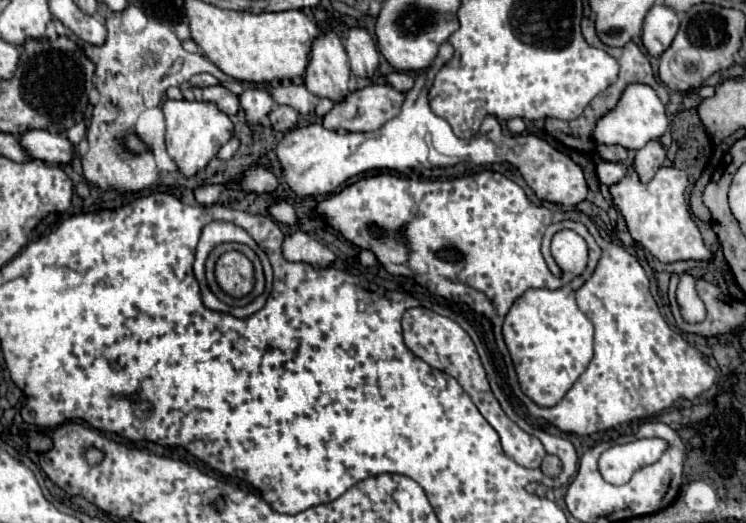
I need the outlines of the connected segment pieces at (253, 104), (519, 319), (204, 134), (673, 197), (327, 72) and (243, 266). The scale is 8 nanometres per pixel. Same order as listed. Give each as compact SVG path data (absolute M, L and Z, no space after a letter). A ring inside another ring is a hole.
M246 88L242 94L238 94L240 100L240 108L246 112L246 120L250 126L258 126L270 112L270 102L272 108L276 106L272 96L268 92L262 92L260 88ZM266 104L268 104L268 112L266 112Z
M562 220L562 222L548 226L542 239L541 252L549 270L556 276L560 276L562 272L550 254L550 240L552 240L552 234L556 234L562 228L570 228L586 240L590 248L590 260L588 260L586 272L574 278L572 282L568 282L560 290L526 290L522 296L514 300L502 326L504 342L512 356L520 388L532 402L536 402L542 408L554 406L560 398L563 398L592 360L594 328L592 328L592 322L576 306L574 294L592 276L600 260L600 246L594 242L592 234L586 230L582 222Z
M166 100L162 104L166 116L166 150L176 162L178 172L192 178L196 172L204 170L206 164L216 156L218 148L232 138L232 122L216 106L208 102L188 102L188 100Z
M629 166L626 178L620 184L609 187L612 200L618 212L622 214L630 236L636 242L640 242L660 262L676 262L676 260L710 262L712 260L712 252L704 246L700 230L690 218L689 204L684 195L688 185L687 173L674 166L660 167L650 184L640 184L638 174L632 166ZM656 234L666 234L666 238L660 238Z
M334 32L316 38L312 46L312 58L304 74L308 92L318 98L330 98L342 102L348 94L350 66L348 54Z
M226 252L216 262L216 280L230 296L246 296L254 288L252 262L240 252Z

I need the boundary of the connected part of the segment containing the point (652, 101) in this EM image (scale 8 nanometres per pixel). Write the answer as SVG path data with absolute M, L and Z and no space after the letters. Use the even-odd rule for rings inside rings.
M632 84L624 90L618 106L608 116L598 120L596 130L594 130L594 138L600 144L620 144L628 150L640 150L650 140L660 140L662 134L666 132L666 128L668 128L668 122L666 122L664 104L656 96L656 92L650 86Z

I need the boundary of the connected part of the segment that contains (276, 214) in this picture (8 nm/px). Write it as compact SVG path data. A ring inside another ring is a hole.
M278 202L270 208L270 214L272 218L276 218L278 222L284 222L284 224L296 224L296 212L294 212L294 206L288 204L288 202Z

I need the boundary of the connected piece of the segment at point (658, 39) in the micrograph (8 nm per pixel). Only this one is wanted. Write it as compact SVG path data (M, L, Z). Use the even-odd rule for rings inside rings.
M654 4L644 18L642 44L650 56L660 56L672 44L678 32L678 16L674 10Z

